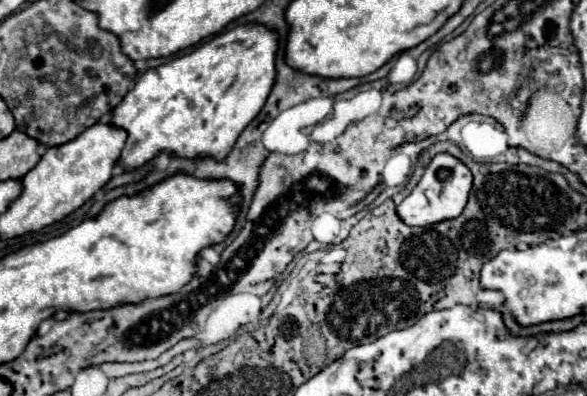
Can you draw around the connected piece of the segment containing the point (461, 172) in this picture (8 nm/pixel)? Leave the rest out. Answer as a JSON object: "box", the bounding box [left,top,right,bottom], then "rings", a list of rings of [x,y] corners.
{"box":[396,152,472,226],"rings":[[[442,152],[432,158],[432,162],[426,166],[420,182],[402,200],[402,204],[396,208],[396,212],[410,226],[428,226],[428,224],[436,224],[442,220],[452,220],[462,214],[470,190],[472,190],[470,168],[466,164],[462,164],[458,158],[454,158],[452,154]]]}

